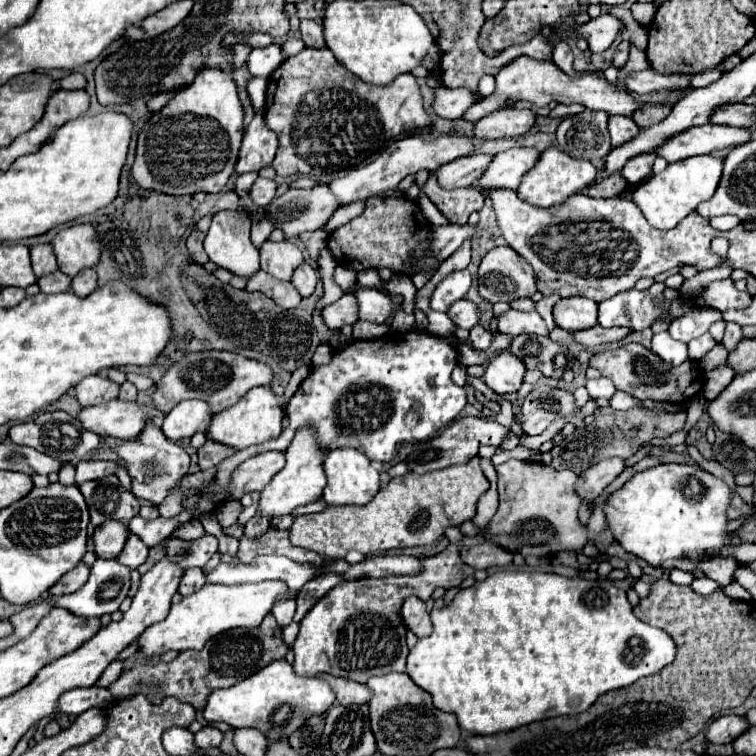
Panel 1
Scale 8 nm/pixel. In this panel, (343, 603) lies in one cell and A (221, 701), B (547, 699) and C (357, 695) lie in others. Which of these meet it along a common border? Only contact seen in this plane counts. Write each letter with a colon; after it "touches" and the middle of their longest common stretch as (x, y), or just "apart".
A: touches (300, 675)
B: touches (405, 660)
C: touches (341, 676)

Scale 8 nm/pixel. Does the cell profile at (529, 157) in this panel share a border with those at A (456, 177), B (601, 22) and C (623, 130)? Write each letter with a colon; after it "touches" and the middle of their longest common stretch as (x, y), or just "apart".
A: touches (485, 170)
B: apart
C: apart

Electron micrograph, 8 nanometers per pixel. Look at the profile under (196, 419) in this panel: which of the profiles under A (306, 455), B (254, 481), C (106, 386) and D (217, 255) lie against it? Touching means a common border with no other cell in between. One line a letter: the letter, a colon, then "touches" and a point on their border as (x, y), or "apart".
A: apart
B: apart
C: apart
D: apart

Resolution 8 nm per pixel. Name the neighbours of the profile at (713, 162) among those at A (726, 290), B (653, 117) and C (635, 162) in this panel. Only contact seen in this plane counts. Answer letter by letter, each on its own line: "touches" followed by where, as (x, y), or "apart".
A: apart
B: apart
C: touches (641, 181)

